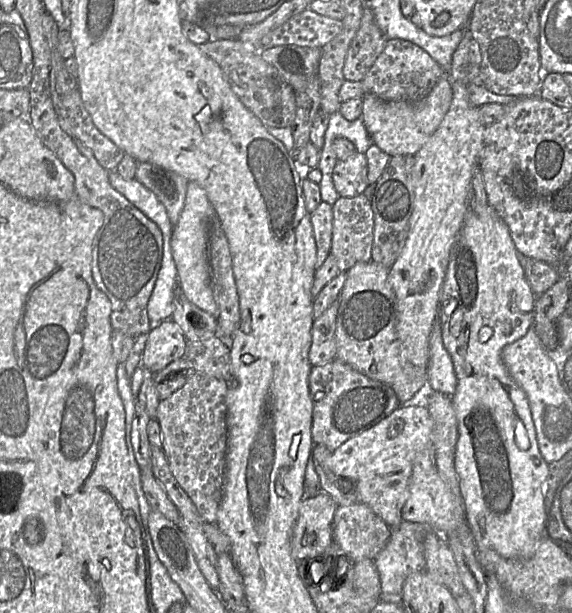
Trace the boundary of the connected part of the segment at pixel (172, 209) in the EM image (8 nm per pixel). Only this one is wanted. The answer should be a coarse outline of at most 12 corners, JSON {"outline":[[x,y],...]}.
{"outline":[[137,161],[135,178],[157,197],[175,226],[188,180]]}

